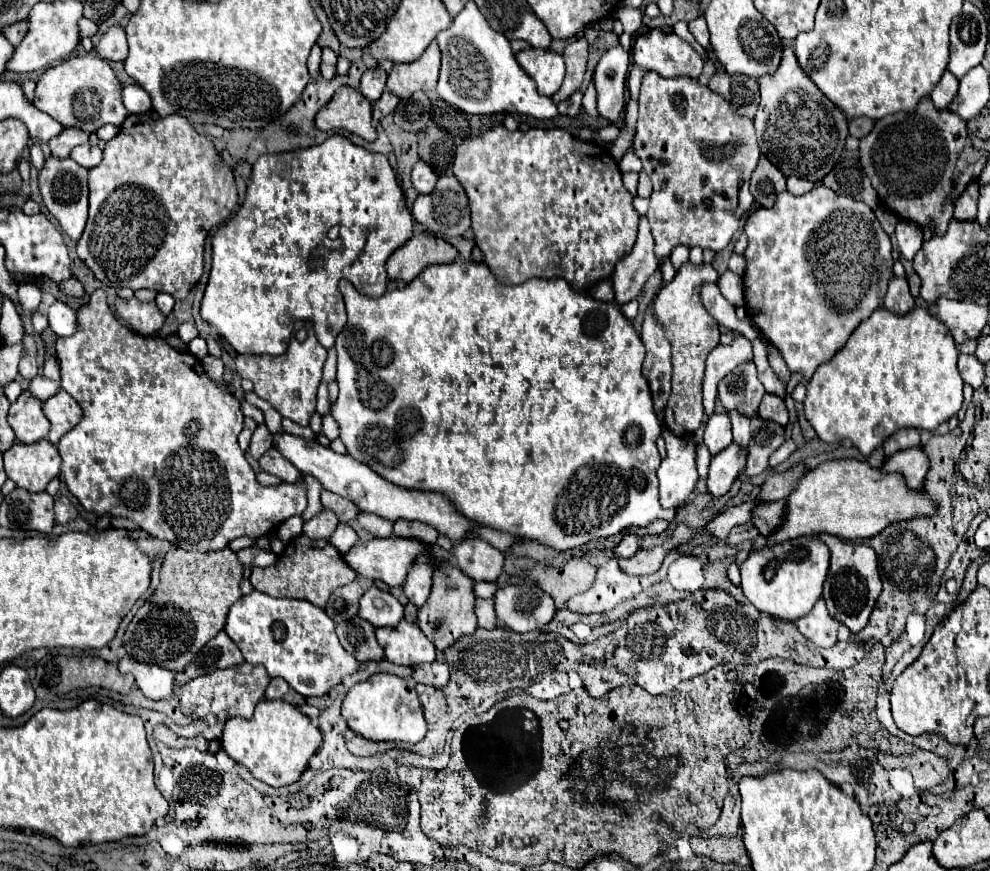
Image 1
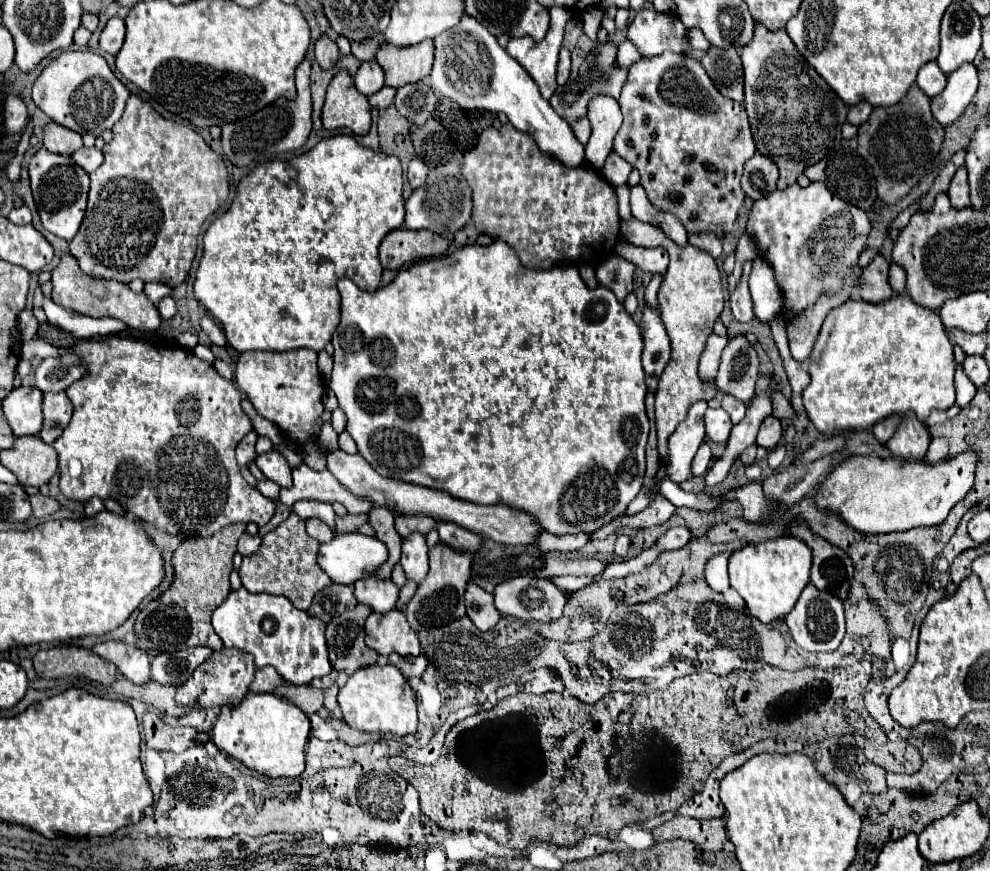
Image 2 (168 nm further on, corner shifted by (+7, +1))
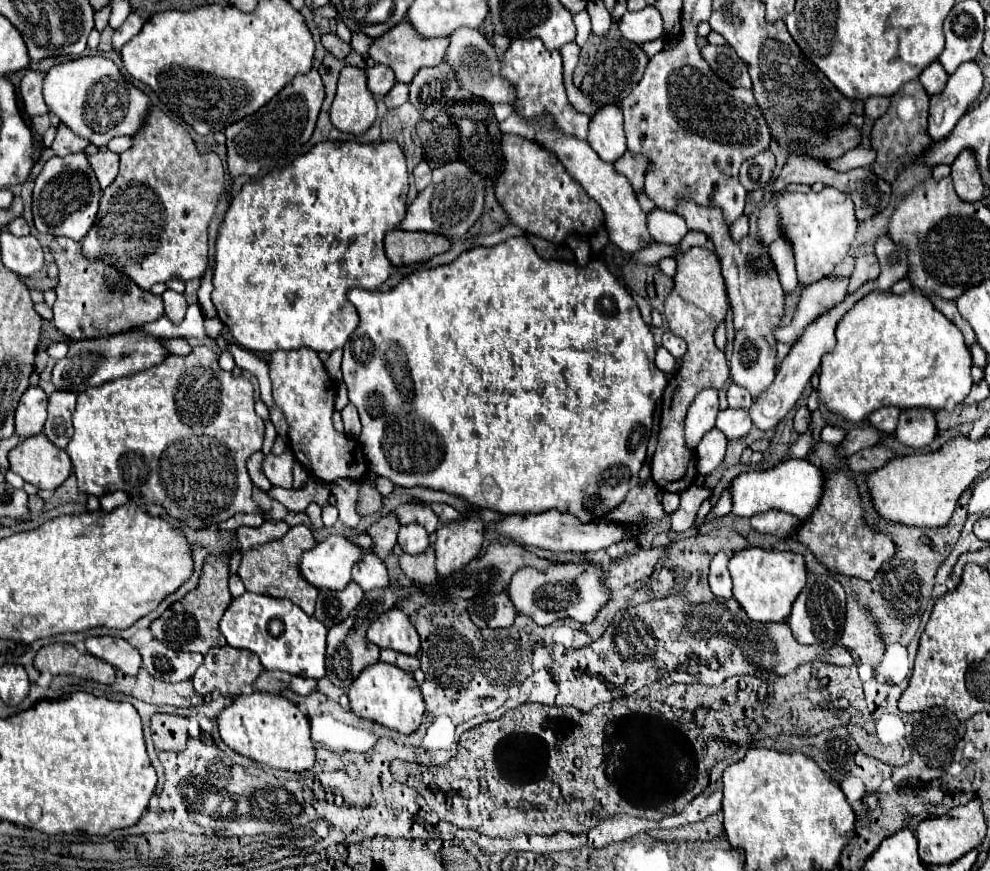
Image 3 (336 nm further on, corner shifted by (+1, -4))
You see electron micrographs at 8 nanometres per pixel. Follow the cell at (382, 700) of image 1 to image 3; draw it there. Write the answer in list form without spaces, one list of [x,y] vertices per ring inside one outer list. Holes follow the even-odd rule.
[[[383,662],[371,664],[359,674],[359,678],[349,688],[349,702],[351,702],[351,710],[355,716],[379,722],[401,734],[415,732],[425,712],[423,696],[413,674],[391,664],[383,664]]]

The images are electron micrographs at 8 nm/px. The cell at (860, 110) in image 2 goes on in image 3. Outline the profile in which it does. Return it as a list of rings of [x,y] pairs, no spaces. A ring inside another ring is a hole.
[[[873,96],[873,98],[869,98],[865,102],[865,116],[879,118],[887,108],[889,108],[889,98],[885,98],[885,96]]]

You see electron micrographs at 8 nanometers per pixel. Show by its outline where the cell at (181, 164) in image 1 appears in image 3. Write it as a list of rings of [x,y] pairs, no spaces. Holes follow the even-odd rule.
[[[151,108],[147,126],[133,138],[135,146],[121,154],[121,168],[115,182],[101,194],[99,218],[83,240],[87,258],[103,258],[107,264],[123,270],[135,284],[149,290],[157,282],[179,278],[183,282],[201,278],[207,268],[209,244],[207,228],[215,214],[217,200],[225,190],[225,170],[217,154],[199,154],[187,130],[165,116],[159,108]]]

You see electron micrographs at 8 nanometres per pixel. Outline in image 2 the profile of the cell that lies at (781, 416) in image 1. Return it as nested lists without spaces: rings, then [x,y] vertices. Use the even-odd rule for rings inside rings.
[[[769,415],[761,423],[761,429],[759,429],[759,435],[757,435],[757,445],[765,447],[765,449],[773,449],[779,443],[781,433],[783,433],[781,421],[777,417]]]

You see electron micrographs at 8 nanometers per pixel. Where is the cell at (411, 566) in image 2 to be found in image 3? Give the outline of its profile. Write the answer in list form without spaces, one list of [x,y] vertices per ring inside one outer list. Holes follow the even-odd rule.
[[[407,524],[399,528],[399,536],[397,536],[401,548],[407,554],[421,554],[427,546],[429,546],[429,538],[427,538],[427,530],[423,530],[423,526],[419,524]]]

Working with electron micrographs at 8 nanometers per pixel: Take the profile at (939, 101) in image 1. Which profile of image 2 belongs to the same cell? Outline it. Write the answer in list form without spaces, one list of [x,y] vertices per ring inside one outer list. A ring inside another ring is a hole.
[[[933,61],[933,63],[927,63],[921,67],[919,71],[919,77],[917,77],[917,85],[919,89],[929,95],[929,97],[935,97],[939,95],[945,85],[947,85],[947,75],[939,69],[939,65]]]

